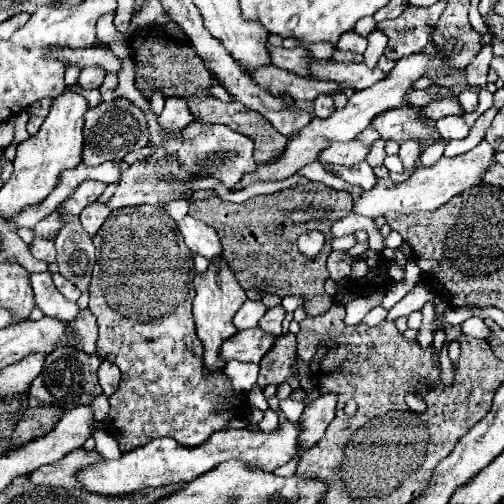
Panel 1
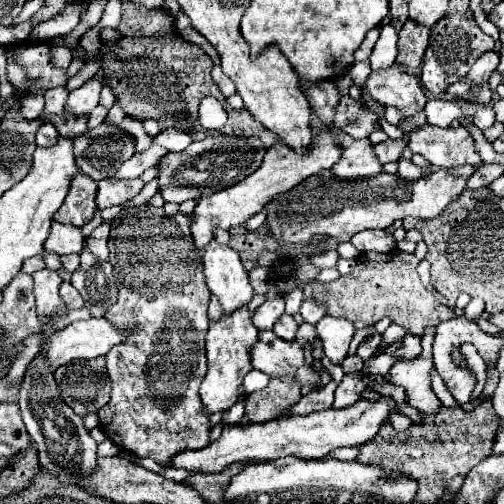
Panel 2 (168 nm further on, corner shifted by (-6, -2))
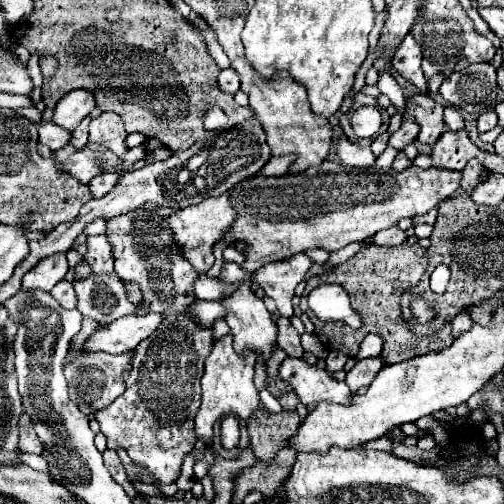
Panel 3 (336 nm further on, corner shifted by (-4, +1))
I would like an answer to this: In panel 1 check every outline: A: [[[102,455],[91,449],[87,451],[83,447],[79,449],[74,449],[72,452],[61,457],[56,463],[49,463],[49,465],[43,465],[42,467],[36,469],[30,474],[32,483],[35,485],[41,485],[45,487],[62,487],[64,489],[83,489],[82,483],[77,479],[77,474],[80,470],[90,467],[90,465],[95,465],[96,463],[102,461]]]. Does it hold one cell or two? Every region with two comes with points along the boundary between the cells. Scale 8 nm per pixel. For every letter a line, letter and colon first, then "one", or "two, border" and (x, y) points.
A: one

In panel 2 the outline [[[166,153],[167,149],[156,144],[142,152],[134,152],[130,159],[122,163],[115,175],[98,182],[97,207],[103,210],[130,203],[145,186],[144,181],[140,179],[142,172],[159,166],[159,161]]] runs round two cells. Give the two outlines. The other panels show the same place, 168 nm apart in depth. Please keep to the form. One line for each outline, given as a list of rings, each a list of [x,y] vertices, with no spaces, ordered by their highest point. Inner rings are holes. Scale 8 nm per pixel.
[[[152,144],[150,148],[142,152],[134,152],[126,162],[116,171],[115,175],[111,175],[108,180],[110,182],[118,182],[118,180],[131,180],[140,178],[142,172],[154,166],[159,166],[162,156],[166,155],[167,149]]]
[[[140,178],[131,180],[102,180],[98,182],[98,193],[96,194],[96,204],[101,210],[114,207],[114,205],[126,205],[142,191],[145,186]]]

